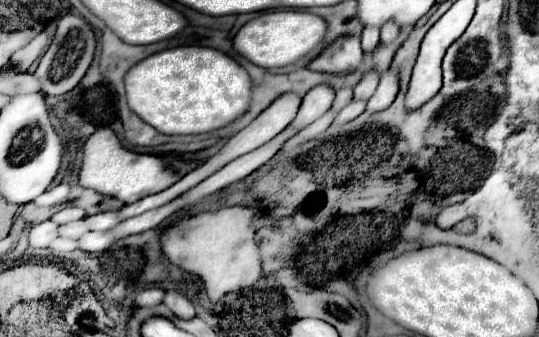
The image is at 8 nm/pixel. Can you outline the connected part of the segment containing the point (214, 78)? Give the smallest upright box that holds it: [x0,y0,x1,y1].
[125,47,253,135]

